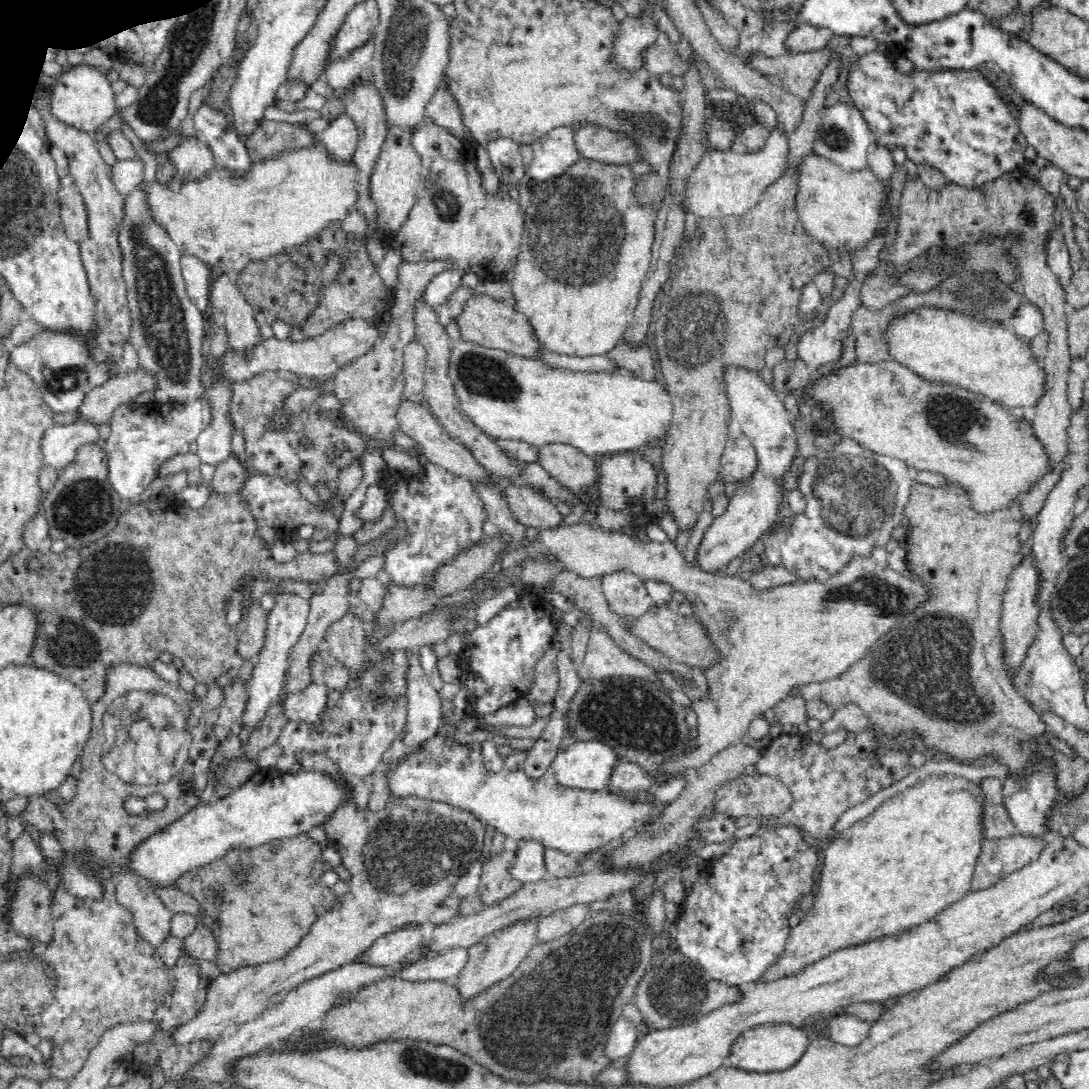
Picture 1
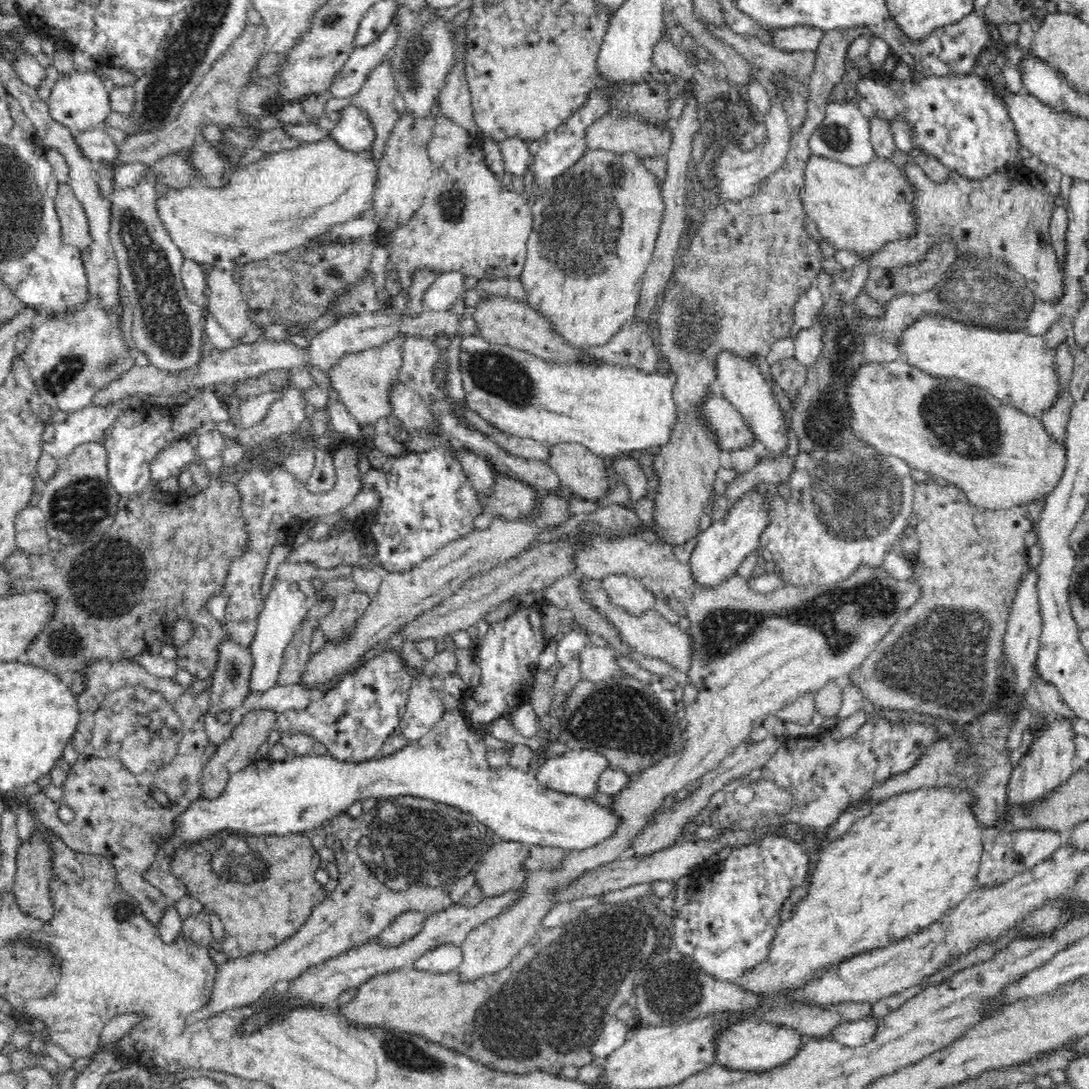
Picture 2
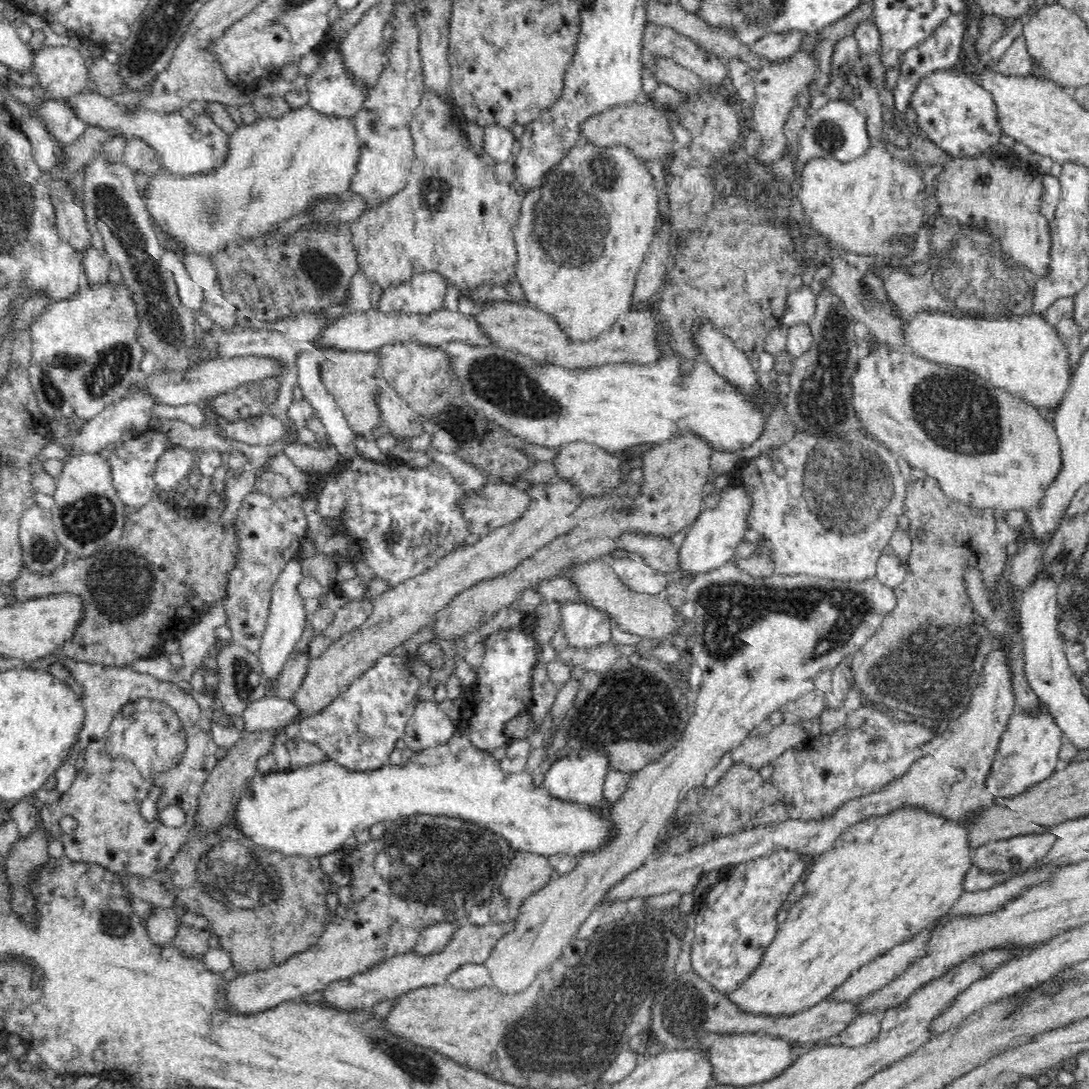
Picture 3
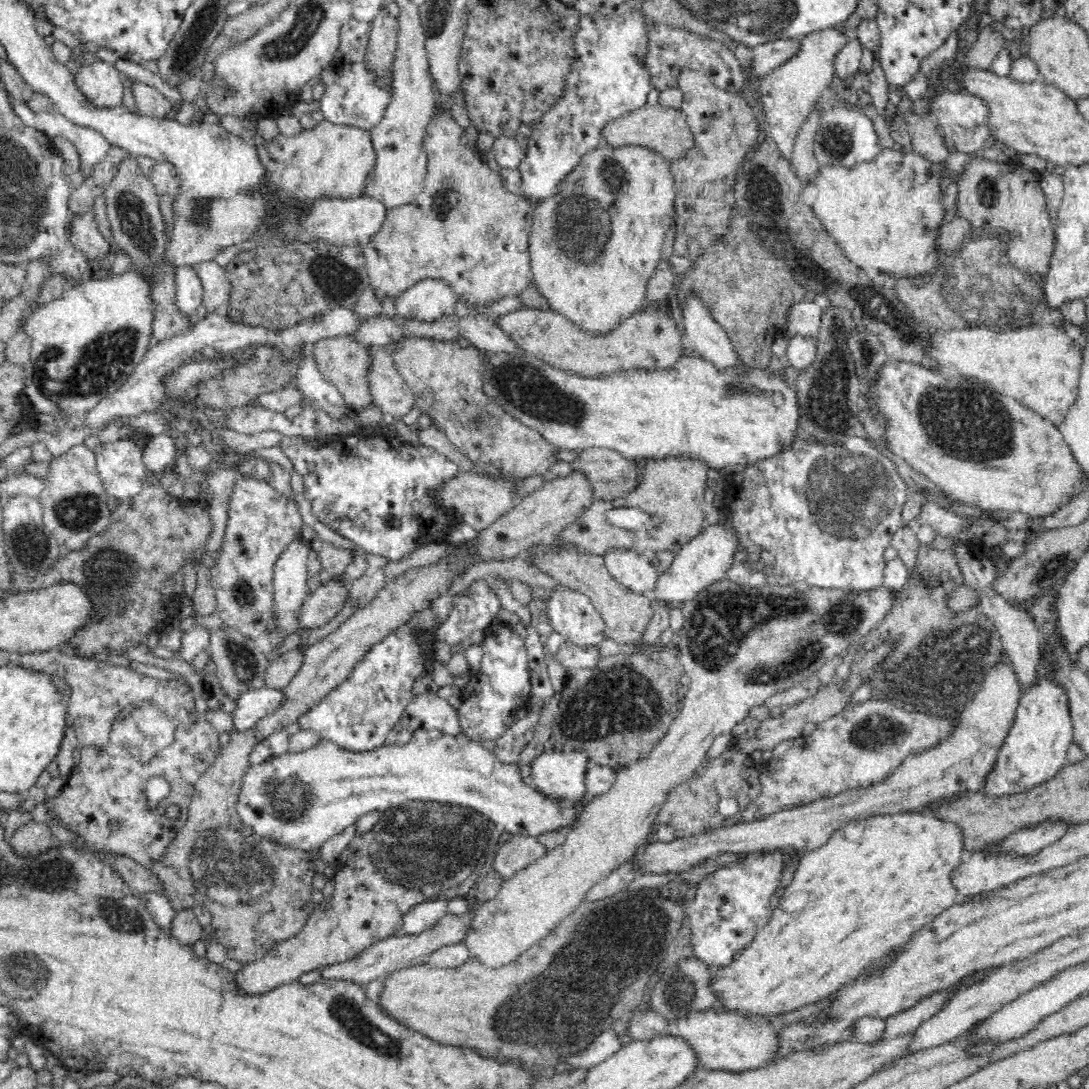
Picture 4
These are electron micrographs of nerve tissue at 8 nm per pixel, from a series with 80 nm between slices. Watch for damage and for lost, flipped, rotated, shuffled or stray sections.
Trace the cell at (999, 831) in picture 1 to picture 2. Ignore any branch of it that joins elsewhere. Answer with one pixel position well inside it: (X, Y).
(977, 758)

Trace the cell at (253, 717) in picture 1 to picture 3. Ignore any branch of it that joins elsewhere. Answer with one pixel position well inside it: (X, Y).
(288, 617)

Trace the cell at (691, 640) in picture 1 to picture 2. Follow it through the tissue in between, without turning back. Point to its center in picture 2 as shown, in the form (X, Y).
(650, 634)

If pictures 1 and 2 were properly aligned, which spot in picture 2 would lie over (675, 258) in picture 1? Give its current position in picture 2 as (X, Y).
(674, 252)

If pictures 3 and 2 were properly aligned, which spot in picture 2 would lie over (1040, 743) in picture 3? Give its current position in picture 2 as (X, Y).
(1060, 732)

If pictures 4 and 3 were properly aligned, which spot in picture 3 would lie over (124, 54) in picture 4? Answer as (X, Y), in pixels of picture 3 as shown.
(90, 34)

